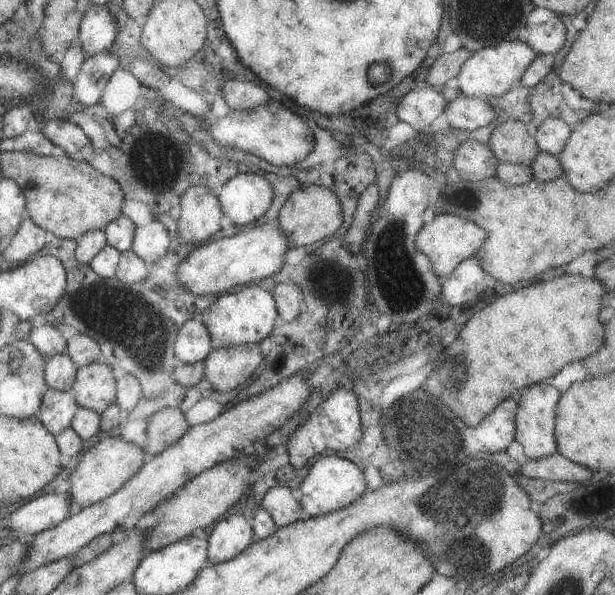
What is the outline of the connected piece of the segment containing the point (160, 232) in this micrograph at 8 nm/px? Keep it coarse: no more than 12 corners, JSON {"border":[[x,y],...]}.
{"border":[[158,220],[136,227],[129,250],[145,263],[160,259],[168,233]]}

